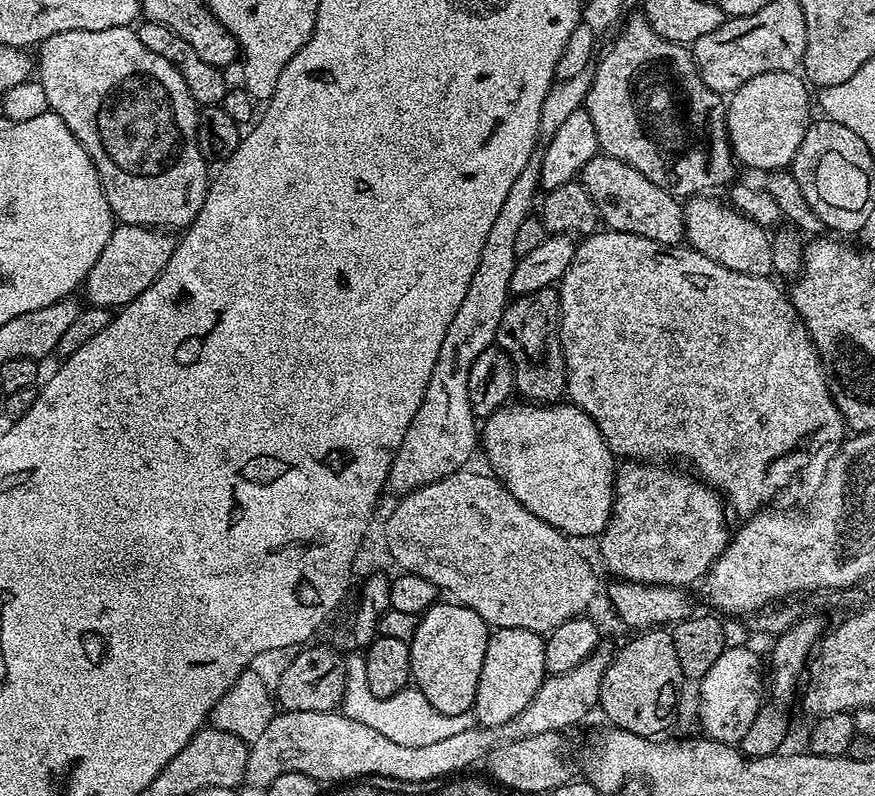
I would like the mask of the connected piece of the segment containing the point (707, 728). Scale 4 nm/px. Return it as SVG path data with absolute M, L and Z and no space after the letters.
M751 647L725 648L722 657L714 662L710 670L699 681L698 714L703 735L709 739L733 746L750 729L761 705L766 682L762 680L762 664Z

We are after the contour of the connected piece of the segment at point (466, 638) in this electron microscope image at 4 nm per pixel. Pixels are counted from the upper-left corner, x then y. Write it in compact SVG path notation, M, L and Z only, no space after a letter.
M447 603L430 605L417 619L408 649L415 687L426 694L426 702L430 702L434 710L457 716L475 709L478 678L482 678L482 658L486 658L490 629L488 623L465 604Z

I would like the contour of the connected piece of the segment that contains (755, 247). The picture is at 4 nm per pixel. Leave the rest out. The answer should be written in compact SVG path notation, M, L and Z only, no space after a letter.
M697 194L684 204L687 243L706 258L730 270L751 276L771 277L772 241L766 229L736 211L731 203L724 201L723 204L710 197L708 194Z

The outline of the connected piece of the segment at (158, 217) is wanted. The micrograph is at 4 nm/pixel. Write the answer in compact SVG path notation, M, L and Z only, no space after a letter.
M131 27L111 28L110 30L66 30L66 34L50 34L50 38L46 38L38 45L38 52L40 52L38 79L42 90L46 90L48 107L55 116L62 118L62 122L66 122L66 126L70 126L74 138L78 138L78 142L82 142L86 154L90 154L90 158L96 163L96 169L100 175L100 185L106 194L106 202L110 202L113 217L119 223L142 226L143 228L157 230L189 228L194 222L198 210L202 210L202 202L208 193L210 183L208 167L210 164L199 142L202 112L196 99L190 94L186 82L182 82L182 74L178 74L178 70L174 70L174 66L170 66L170 62L166 62L166 58L154 54L154 50L146 50L146 46L142 46L142 38L138 38L138 34Z

